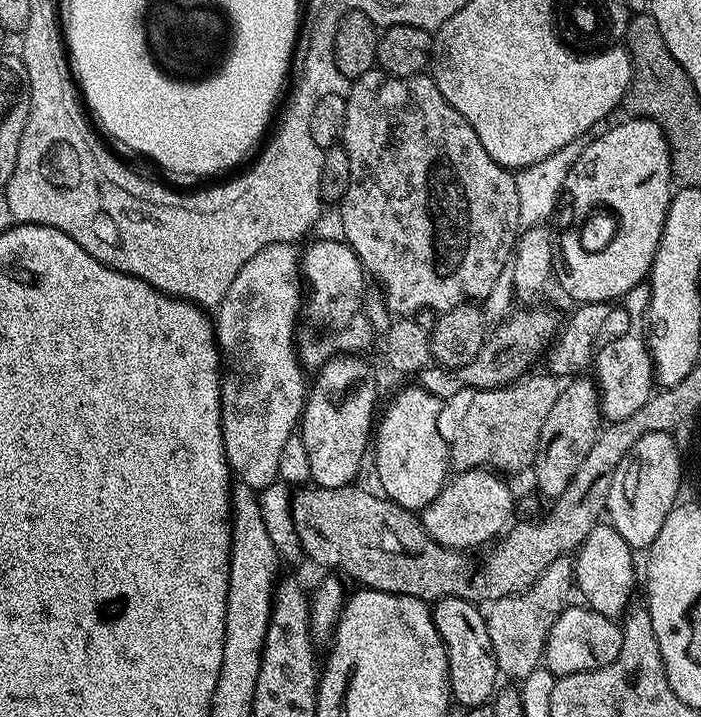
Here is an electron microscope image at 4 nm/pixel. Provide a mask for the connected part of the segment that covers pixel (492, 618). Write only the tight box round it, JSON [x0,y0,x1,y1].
[486,556,575,682]

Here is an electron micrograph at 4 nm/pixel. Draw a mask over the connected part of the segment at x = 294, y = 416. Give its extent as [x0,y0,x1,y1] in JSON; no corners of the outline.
[214,243,306,490]

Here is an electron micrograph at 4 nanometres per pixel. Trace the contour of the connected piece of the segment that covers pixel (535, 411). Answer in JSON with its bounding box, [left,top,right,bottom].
[438,374,562,474]

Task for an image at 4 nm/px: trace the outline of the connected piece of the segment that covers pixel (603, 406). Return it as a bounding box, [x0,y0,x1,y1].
[594,331,654,422]

